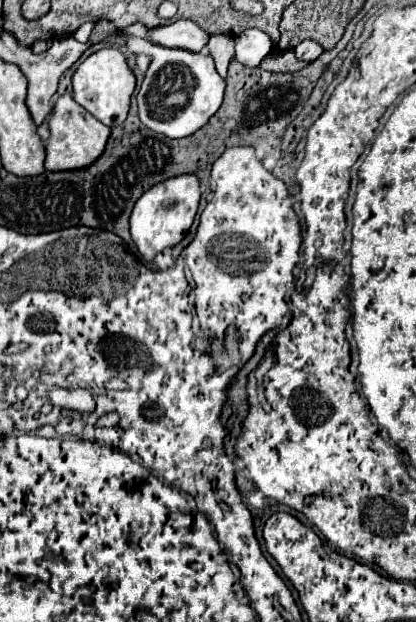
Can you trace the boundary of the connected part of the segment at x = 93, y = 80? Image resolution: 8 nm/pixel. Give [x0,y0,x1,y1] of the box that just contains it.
[72,47,136,127]

